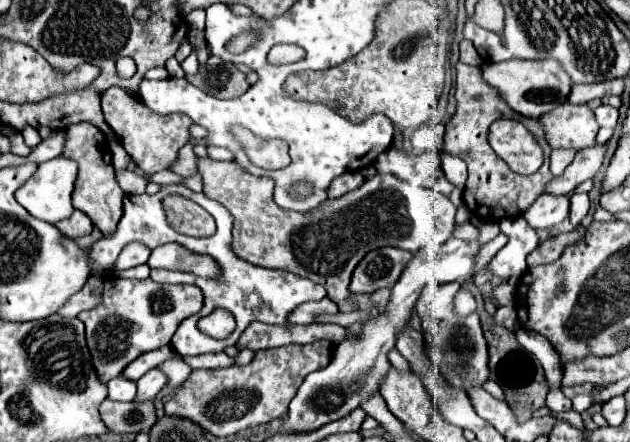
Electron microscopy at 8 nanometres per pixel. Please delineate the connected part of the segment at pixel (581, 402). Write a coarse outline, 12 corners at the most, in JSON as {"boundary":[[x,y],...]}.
{"boundary":[[595,386],[589,394],[577,394],[573,398],[573,410],[579,414],[593,406],[597,390],[607,386]]}

